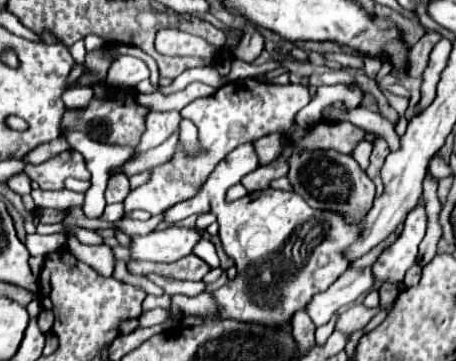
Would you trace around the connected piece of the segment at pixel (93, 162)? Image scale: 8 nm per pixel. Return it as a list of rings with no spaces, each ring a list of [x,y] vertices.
[[[71,131],[65,135],[71,149],[79,151],[85,161],[87,161],[87,169],[91,173],[91,181],[105,181],[105,175],[115,167],[115,165],[123,165],[133,149],[131,147],[121,147],[121,145],[103,145],[99,141],[89,139],[85,133],[81,131]]]

